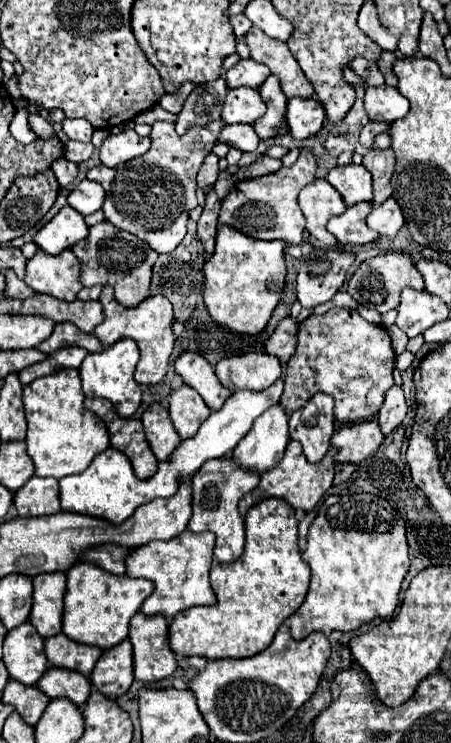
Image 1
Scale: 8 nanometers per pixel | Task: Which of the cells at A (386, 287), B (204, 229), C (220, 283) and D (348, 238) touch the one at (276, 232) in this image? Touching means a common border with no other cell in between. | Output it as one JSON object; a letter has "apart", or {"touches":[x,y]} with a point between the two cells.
{"A":"apart","B":{"touches":[219,211]},"C":{"touches":[252,236]},"D":"apart"}

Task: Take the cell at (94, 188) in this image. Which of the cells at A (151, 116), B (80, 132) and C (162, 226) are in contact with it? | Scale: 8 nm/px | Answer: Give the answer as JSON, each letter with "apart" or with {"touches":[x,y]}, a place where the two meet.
{"A":"apart","B":"apart","C":{"touches":[102,187]}}

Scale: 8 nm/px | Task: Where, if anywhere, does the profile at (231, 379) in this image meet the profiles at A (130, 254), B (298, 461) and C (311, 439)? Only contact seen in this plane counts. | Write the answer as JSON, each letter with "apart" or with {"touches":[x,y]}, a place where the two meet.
{"A":"apart","B":"apart","C":"apart"}

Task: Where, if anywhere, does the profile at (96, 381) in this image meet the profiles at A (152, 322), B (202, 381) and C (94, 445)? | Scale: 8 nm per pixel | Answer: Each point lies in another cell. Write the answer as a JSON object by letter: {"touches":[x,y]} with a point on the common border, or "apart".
{"A":{"touches":[138,355]},"B":"apart","C":{"touches":[81,383]}}

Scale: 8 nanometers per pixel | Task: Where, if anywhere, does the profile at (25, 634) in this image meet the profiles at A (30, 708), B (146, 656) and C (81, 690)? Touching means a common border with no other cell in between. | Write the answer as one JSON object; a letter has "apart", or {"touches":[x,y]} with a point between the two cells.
{"A":{"touches":[22,682]},"B":"apart","C":{"touches":[41,675]}}

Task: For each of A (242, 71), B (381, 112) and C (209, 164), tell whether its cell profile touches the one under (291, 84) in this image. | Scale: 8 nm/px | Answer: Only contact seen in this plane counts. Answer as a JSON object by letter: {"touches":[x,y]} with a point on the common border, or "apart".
{"A":{"touches":[261,63]},"B":"apart","C":"apart"}

